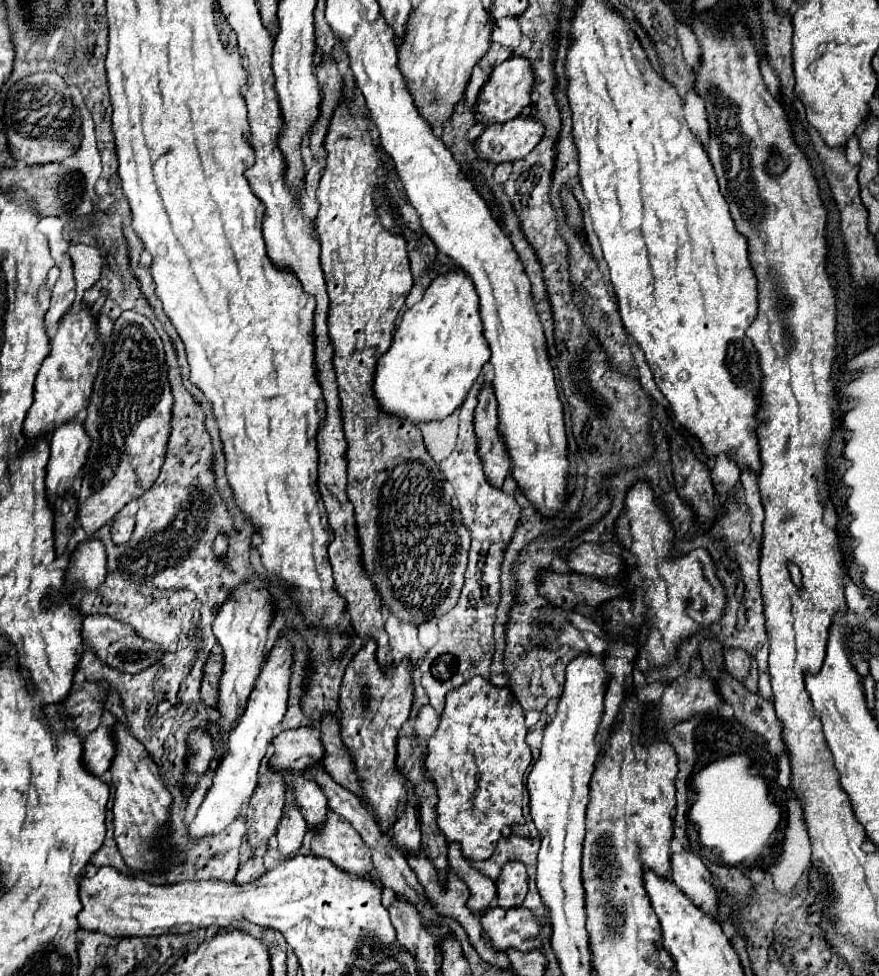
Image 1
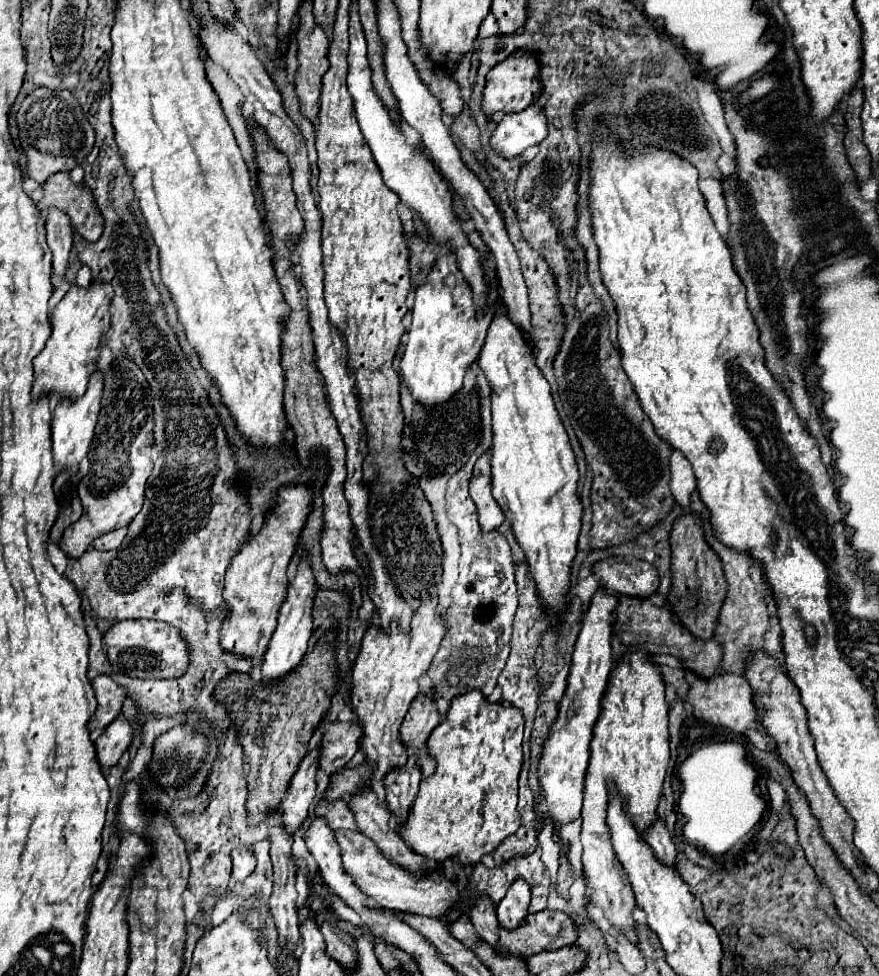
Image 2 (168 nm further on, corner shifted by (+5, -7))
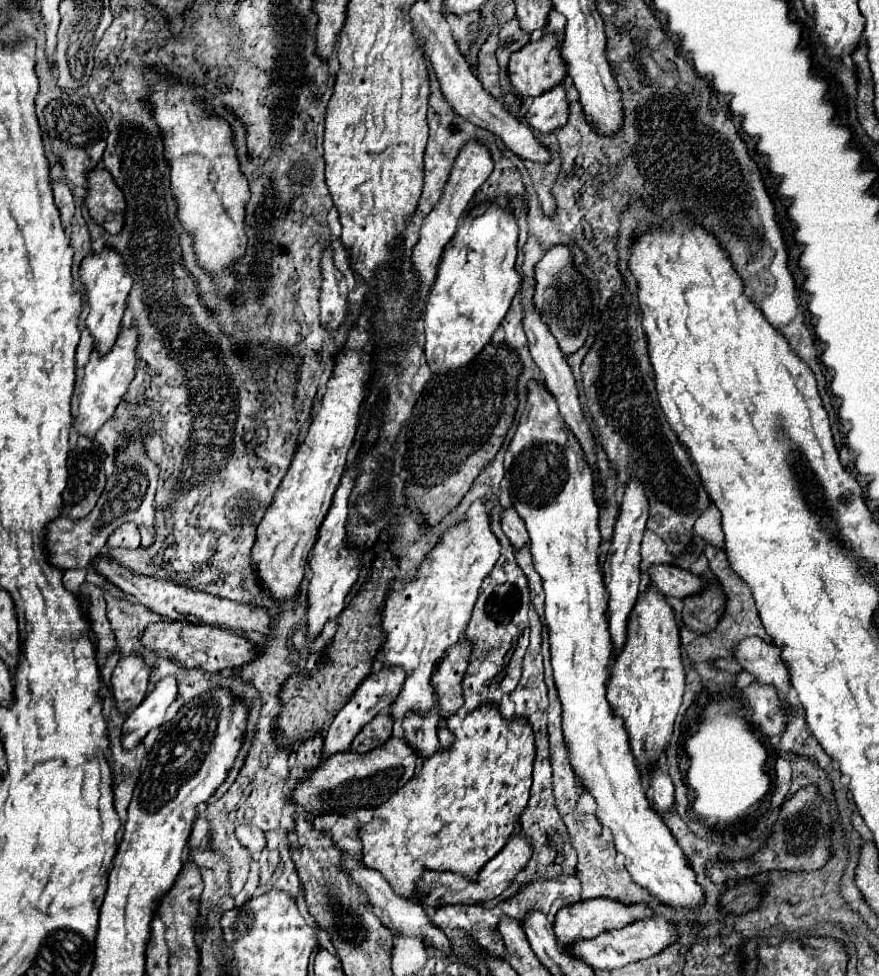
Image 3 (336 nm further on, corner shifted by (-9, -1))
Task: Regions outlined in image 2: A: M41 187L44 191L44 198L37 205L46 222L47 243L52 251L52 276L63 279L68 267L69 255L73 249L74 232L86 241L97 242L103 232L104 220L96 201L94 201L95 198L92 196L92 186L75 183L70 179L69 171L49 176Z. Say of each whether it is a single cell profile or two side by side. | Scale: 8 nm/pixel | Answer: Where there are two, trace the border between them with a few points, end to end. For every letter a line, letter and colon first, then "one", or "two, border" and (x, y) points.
A: two, border (46, 219), (47, 211), (52, 206), (57, 207), (67, 215), (70, 226), (74, 231)

